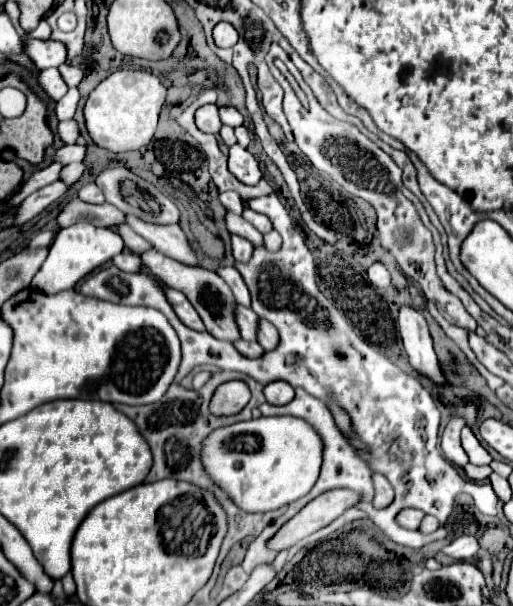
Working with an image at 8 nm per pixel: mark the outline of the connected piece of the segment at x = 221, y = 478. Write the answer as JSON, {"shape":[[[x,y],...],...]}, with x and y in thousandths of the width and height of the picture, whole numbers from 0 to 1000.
{"shape":[[[573,686],[499,690],[413,710],[390,746],[409,792],[476,845],[526,845],[596,818],[628,766],[628,726],[600,696]]]}

